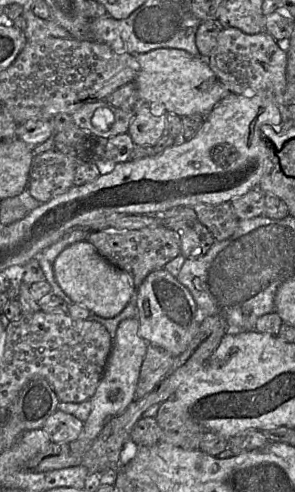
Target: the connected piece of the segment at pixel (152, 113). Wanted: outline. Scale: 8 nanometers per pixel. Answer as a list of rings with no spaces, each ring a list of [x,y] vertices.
[[[140,103],[134,112],[134,117],[129,125],[128,134],[131,136],[135,145],[140,146],[154,146],[158,140],[165,134],[166,127],[166,114],[170,112],[161,112],[159,109],[155,107],[151,107],[147,103]]]

